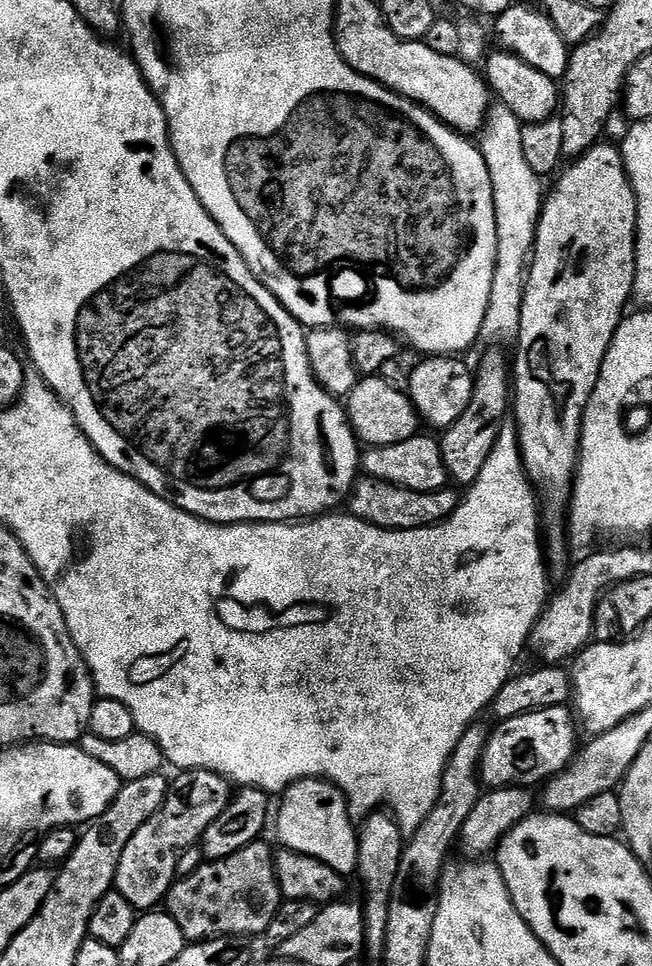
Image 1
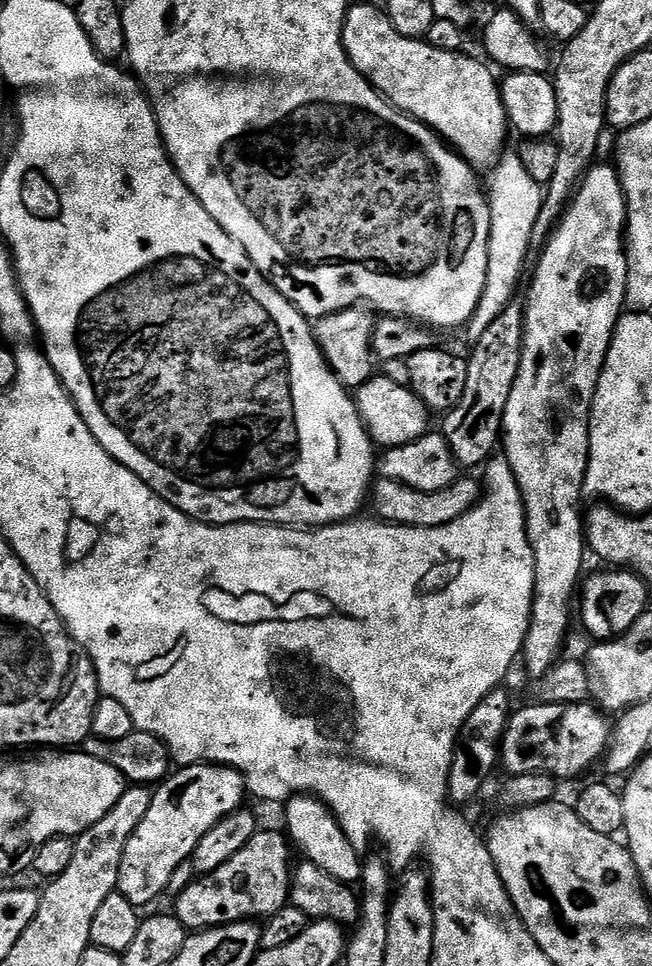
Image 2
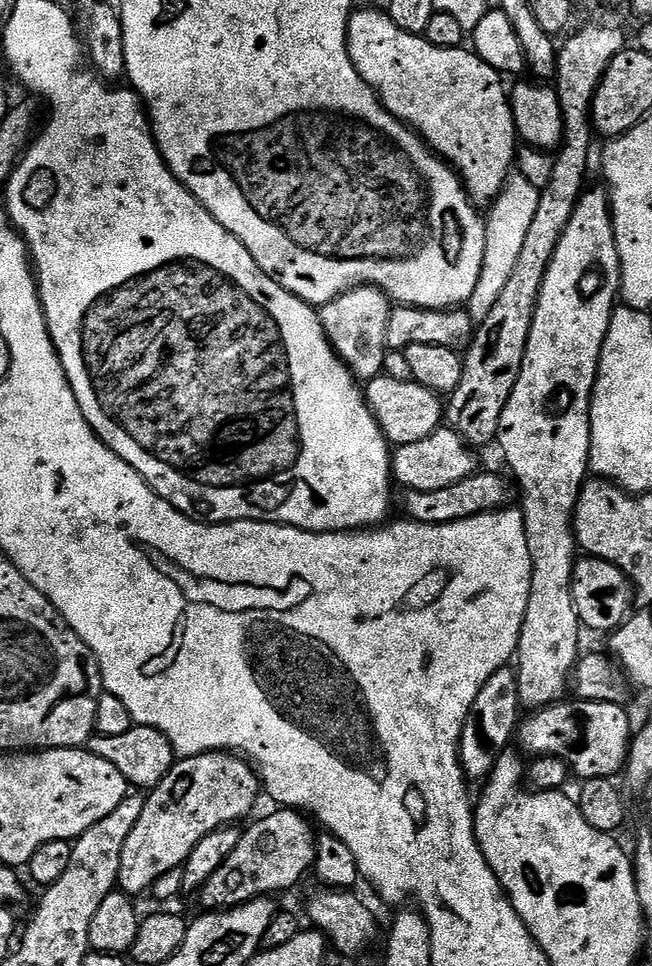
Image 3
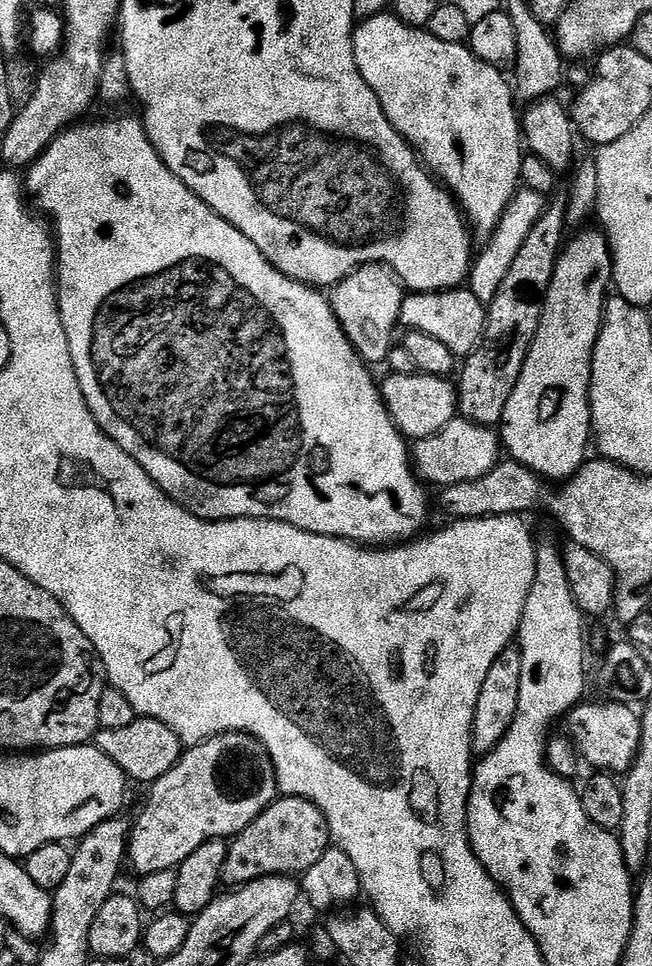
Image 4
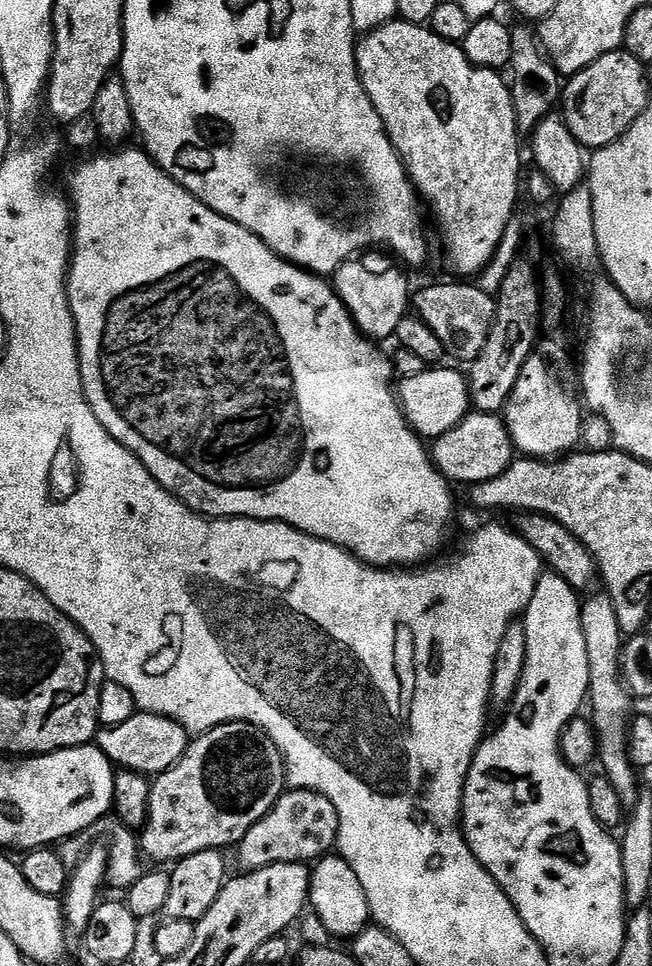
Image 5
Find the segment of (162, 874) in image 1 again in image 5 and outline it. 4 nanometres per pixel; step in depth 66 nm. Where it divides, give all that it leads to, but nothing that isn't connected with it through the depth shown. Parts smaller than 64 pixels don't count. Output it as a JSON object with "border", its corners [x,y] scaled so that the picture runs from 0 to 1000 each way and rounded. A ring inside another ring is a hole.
{"border":[[[360,745],[302,761],[271,791],[247,799],[232,813],[227,849],[212,865],[215,880],[225,889],[229,886],[233,890],[268,892],[291,884],[304,884],[304,880],[344,880],[348,874],[367,875],[379,860],[416,840],[437,821],[439,792],[423,769],[394,749]]]}

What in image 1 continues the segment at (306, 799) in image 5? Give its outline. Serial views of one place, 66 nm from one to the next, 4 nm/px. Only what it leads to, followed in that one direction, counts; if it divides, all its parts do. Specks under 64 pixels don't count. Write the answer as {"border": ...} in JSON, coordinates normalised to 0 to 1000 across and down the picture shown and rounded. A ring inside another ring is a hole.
{"border":[[[397,870],[347,888],[317,891],[304,901],[298,901],[298,905],[278,907],[265,914],[255,929],[255,943],[261,950],[267,950],[267,954],[273,954],[284,974],[311,975],[331,973],[336,969],[382,971],[380,969],[402,969],[410,966],[414,953],[436,931],[423,911],[419,881],[405,873],[406,871]]]}

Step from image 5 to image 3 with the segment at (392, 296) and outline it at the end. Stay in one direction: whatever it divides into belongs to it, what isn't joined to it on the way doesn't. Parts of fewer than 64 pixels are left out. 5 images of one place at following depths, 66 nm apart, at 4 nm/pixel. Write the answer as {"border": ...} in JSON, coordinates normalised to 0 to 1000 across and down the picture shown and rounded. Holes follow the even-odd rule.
{"border":[[[560,296],[540,298],[489,320],[497,345],[548,394],[563,395],[587,386],[589,372],[598,363],[592,354],[592,337],[598,337],[603,318],[603,312],[584,298]]]}

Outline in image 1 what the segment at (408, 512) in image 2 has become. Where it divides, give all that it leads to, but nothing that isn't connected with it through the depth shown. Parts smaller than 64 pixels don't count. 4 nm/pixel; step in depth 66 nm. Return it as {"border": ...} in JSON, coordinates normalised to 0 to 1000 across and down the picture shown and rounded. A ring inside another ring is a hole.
{"border":[[[554,492],[534,511],[531,526],[538,533],[555,540],[598,549],[641,549],[661,542],[676,542],[690,532],[696,532],[702,521],[701,506],[683,503],[664,509],[623,507],[607,501],[581,497],[572,493]]]}

